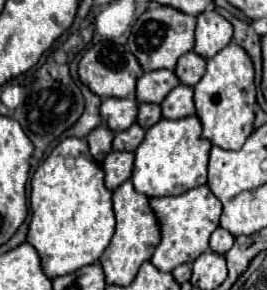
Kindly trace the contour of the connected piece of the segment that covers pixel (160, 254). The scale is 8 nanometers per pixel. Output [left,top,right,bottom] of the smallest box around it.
[151,186,223,272]

